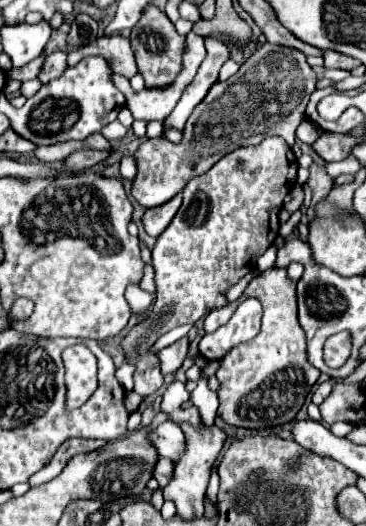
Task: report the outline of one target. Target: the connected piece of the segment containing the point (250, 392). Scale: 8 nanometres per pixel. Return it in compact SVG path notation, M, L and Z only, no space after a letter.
M269 268L257 274L237 302L209 312L205 316L205 332L213 332L223 326L233 316L237 304L249 296L257 298L263 306L261 332L245 348L231 348L219 360L217 414L235 428L259 430L295 420L305 396L319 378L319 370L307 364L305 332L297 320L297 290L285 268Z

